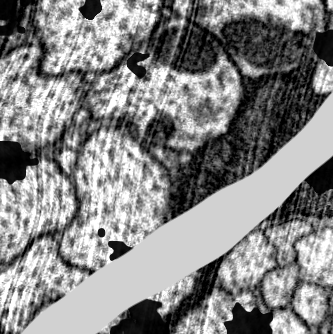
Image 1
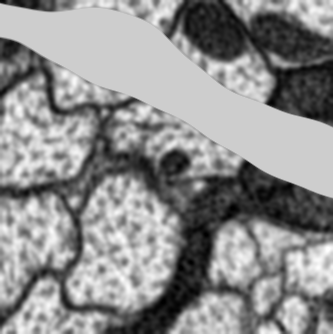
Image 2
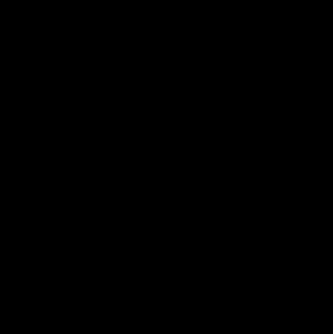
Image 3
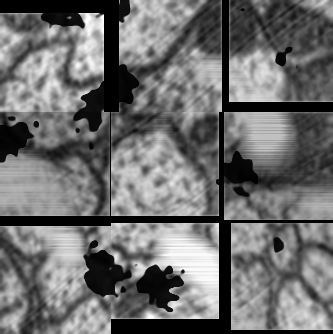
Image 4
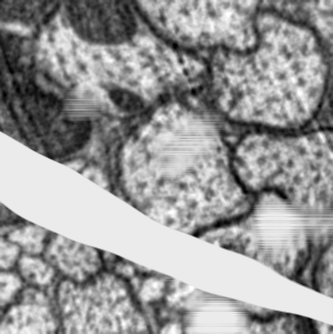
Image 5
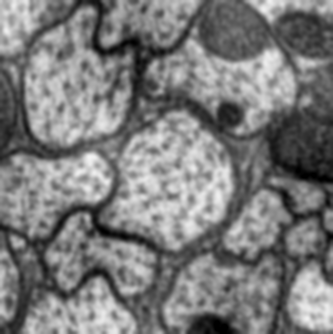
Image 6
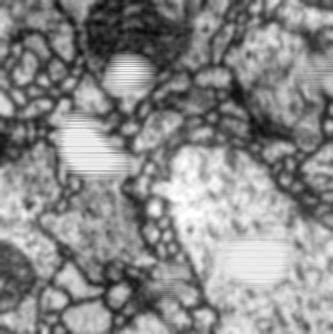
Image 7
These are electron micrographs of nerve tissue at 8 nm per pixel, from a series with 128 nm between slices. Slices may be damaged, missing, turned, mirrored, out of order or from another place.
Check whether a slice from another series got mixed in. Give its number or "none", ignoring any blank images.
7

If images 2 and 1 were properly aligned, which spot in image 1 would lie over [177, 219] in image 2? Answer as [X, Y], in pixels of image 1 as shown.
[173, 178]

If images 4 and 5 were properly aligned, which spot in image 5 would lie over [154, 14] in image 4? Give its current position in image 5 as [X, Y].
[192, 11]

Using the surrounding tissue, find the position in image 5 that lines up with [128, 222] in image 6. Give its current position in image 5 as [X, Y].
[219, 204]

